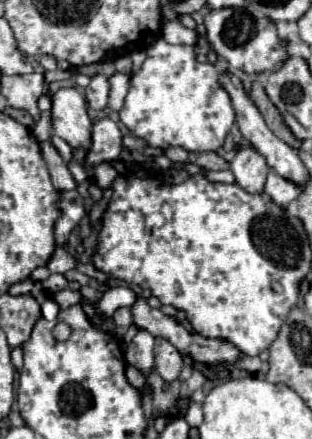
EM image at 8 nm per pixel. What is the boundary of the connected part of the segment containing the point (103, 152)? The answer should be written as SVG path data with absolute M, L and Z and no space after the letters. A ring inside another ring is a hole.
M102 118L92 126L92 144L86 152L86 168L96 168L102 162L116 160L122 152L122 132L116 122Z

